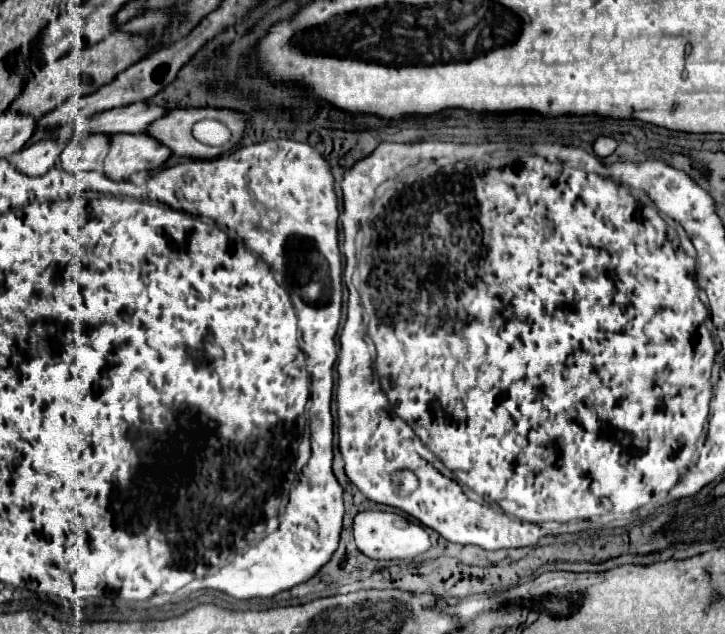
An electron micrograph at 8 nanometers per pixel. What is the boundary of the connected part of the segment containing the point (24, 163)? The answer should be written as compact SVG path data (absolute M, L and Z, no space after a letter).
M42 140L42 142L36 142L28 148L22 148L16 154L12 154L12 164L18 172L22 172L26 176L42 176L50 168L56 166L60 148L62 146L56 144L54 140Z

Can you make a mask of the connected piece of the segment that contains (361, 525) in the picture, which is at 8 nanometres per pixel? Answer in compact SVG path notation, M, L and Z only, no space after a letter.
M366 510L354 518L354 542L358 550L372 560L396 560L396 558L414 558L430 548L430 538L426 530L400 514Z

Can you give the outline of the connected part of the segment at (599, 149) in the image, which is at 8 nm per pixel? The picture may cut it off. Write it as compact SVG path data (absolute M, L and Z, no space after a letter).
M601 136L593 144L593 151L599 158L604 159L610 156L617 146L618 144L613 138Z

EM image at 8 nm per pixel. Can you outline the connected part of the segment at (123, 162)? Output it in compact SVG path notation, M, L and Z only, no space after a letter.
M116 134L104 158L104 174L114 182L128 180L134 172L150 172L168 160L170 152L148 134Z

